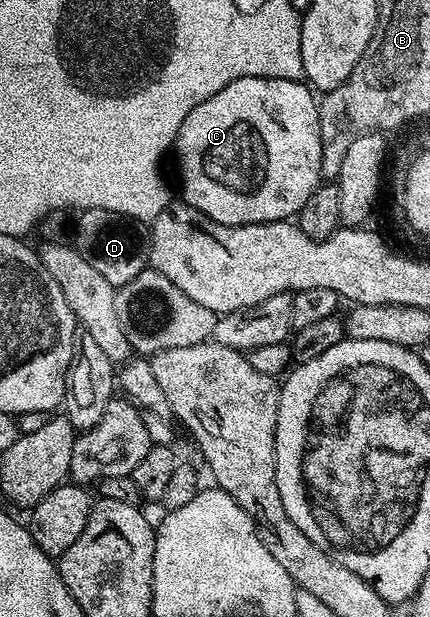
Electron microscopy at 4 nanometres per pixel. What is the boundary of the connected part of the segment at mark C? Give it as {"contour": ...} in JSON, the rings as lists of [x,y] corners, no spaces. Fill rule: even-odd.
{"contour":[[[251,76],[222,86],[218,94],[198,102],[176,135],[174,156],[180,159],[183,203],[197,208],[214,222],[237,228],[243,224],[291,221],[306,206],[306,198],[322,183],[322,138],[316,123],[318,104],[308,100],[307,83],[279,82],[276,78]]]}

